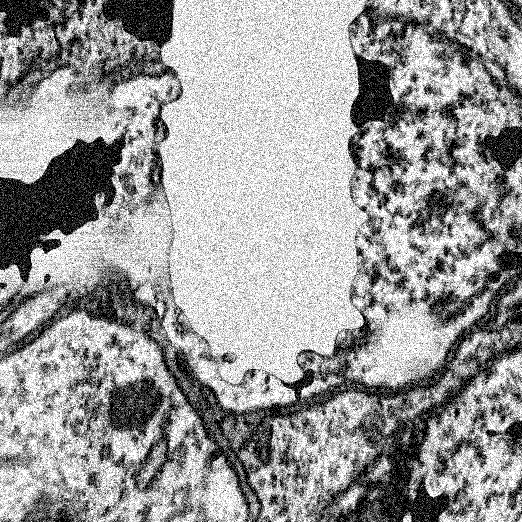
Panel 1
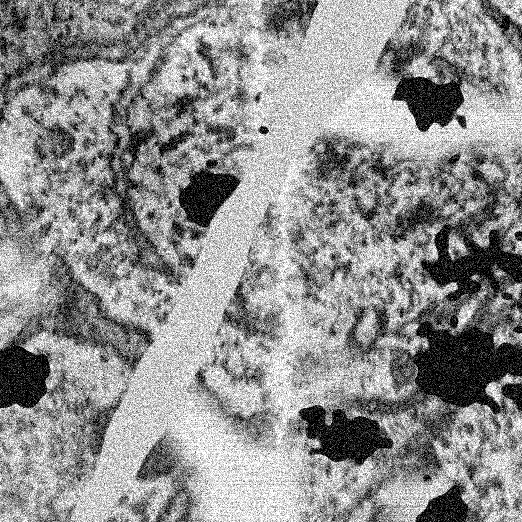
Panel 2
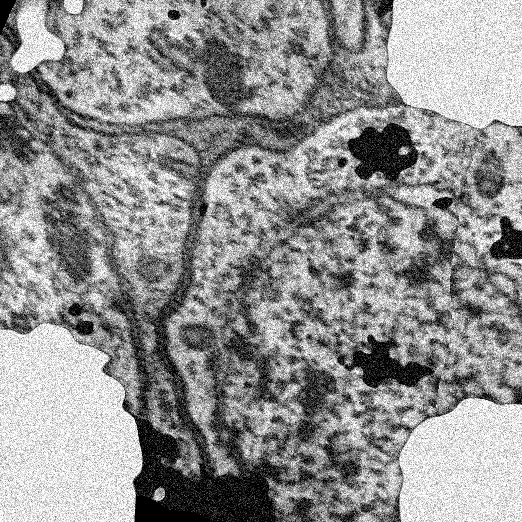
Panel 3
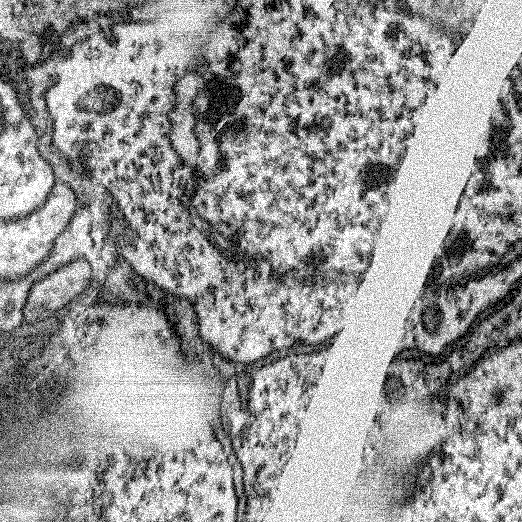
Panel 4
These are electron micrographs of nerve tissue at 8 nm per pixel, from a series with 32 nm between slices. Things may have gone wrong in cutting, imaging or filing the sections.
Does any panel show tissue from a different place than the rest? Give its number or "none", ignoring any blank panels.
none

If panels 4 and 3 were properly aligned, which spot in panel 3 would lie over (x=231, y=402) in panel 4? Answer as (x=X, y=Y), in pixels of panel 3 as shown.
(x=176, y=150)

